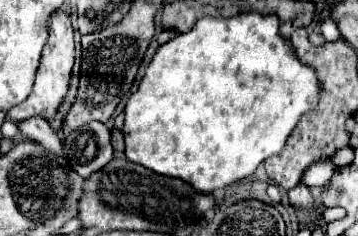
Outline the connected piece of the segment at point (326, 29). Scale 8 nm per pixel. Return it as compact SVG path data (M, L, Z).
M326 17L326 19L320 23L320 31L322 31L322 35L324 35L326 41L334 41L334 39L340 37L340 31L338 31L338 27L336 27L336 23L334 23L332 17Z

